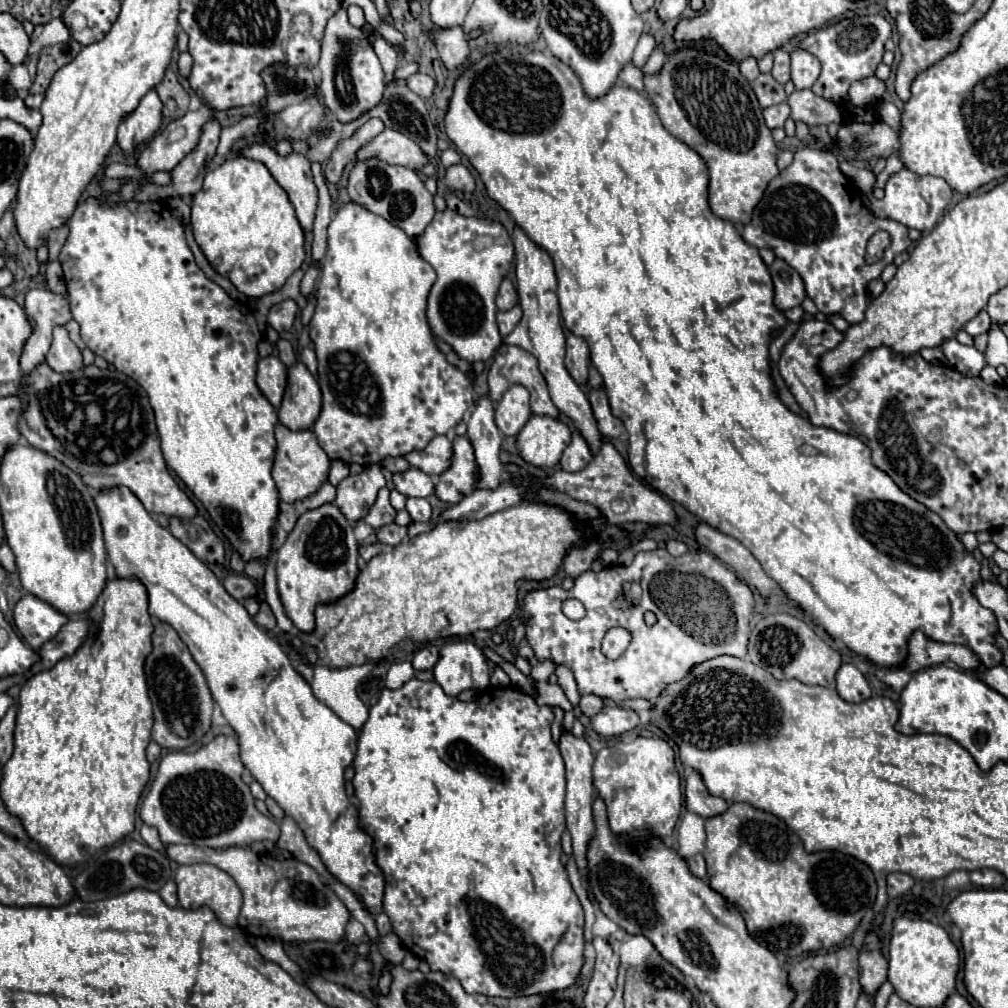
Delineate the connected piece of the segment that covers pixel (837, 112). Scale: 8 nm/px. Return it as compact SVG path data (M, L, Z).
M810 89L794 91L788 95L786 103L790 105L790 117L806 125L828 125L844 121L840 105L814 95Z

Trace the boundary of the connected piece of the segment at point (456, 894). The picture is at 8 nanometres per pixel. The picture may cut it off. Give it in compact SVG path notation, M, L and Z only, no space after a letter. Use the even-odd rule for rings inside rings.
M410 679L402 689L384 689L378 703L370 707L368 721L358 733L358 749L352 761L354 767L354 793L360 801L358 819L364 831L374 839L376 865L384 873L384 911L390 917L394 933L402 945L416 957L428 961L432 971L440 971L446 977L456 977L464 991L470 995L482 993L488 997L518 997L562 991L576 983L580 967L584 963L584 913L582 905L568 881L566 869L560 863L560 835L566 827L564 821L564 761L560 749L552 741L550 725L554 711L548 705L538 705L528 693L514 693L510 687L496 687L494 693L484 693L476 701L462 703L442 691L436 681ZM420 895L426 899L424 905L414 907L410 901Z

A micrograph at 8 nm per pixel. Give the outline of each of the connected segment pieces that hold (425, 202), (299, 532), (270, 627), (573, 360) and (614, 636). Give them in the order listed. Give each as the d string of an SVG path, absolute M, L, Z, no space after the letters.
M358 159L350 169L346 189L354 203L360 203L372 213L382 215L390 223L404 229L404 233L412 239L426 229L426 225L434 219L434 213L436 213L432 195L428 193L428 189L424 187L422 179L414 169L402 167L402 165L388 165L380 159L364 159L364 161Z
M334 503L320 505L298 517L294 529L288 533L288 539L278 549L276 575L286 615L300 631L314 629L314 607L318 603L336 601L352 591L360 573L356 559L358 543L352 533L352 523Z
M260 601L260 609L258 609L258 613L254 615L254 621L256 621L260 627L264 627L266 631L274 631L274 629L276 629L274 613L272 613L272 609L270 609L270 605L268 605L266 601Z
M568 335L568 339L566 339L566 369L578 385L584 385L588 381L588 365L590 365L588 343L576 335Z
M612 627L612 629L606 631L606 635L602 639L602 653L608 659L618 659L626 651L626 647L628 647L630 641L632 641L632 635L630 635L628 629L624 629L624 627Z

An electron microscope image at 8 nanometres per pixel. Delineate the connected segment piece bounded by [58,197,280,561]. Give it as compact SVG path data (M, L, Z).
M88 197L84 203L80 203L74 211L74 215L68 221L70 233L68 239L60 251L60 265L64 271L64 281L70 297L70 311L72 317L80 325L80 335L86 347L94 355L104 357L108 363L112 363L120 373L128 375L130 379L136 379L140 387L146 389L150 397L150 405L154 407L156 413L156 427L162 439L162 453L168 463L168 467L186 483L186 487L194 493L196 499L206 507L210 513L216 529L228 539L234 551L242 555L244 561L250 561L254 557L268 557L270 555L270 543L272 543L272 529L278 519L278 491L274 485L274 479L270 475L272 463L274 463L274 453L276 453L276 439L274 439L274 425L278 423L278 415L274 407L264 399L260 389L256 387L256 363L258 363L258 343L262 339L254 313L250 311L248 305L234 301L228 297L228 293L210 281L200 267L194 261L194 255L184 239L184 227L182 223L170 213L168 205L164 201L120 201L116 205L108 203L104 197Z

